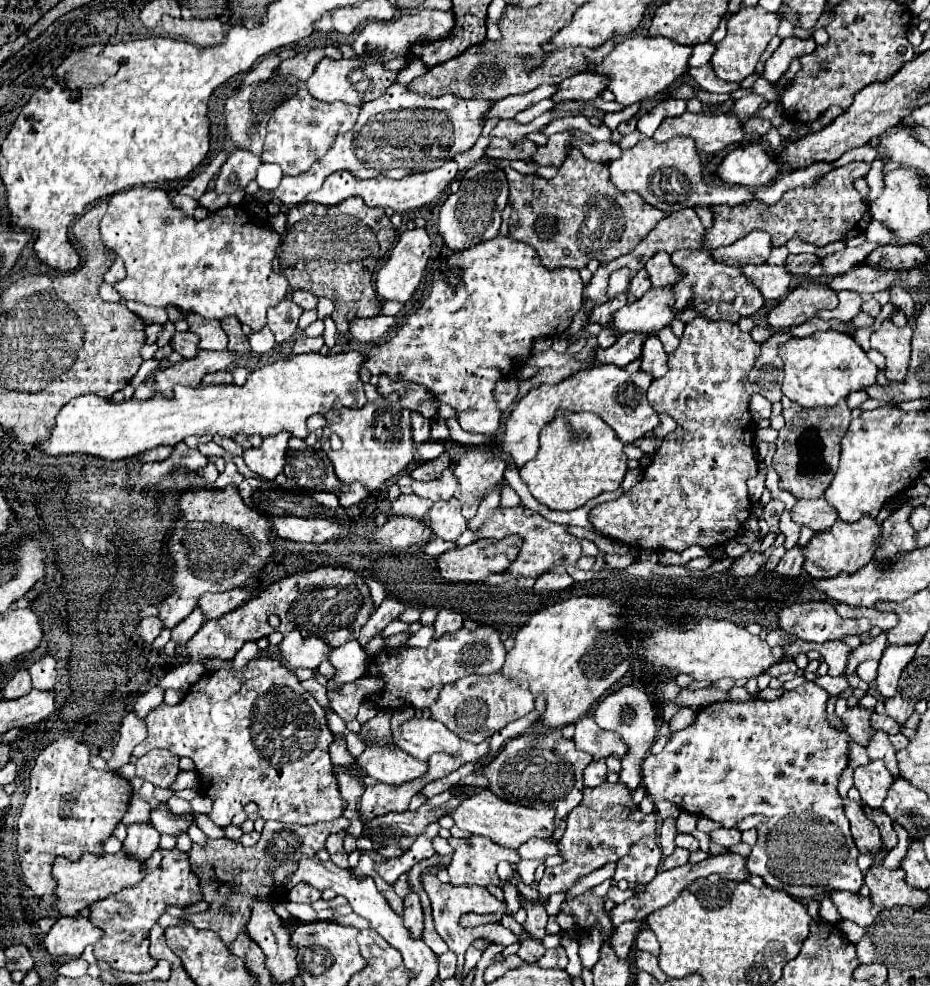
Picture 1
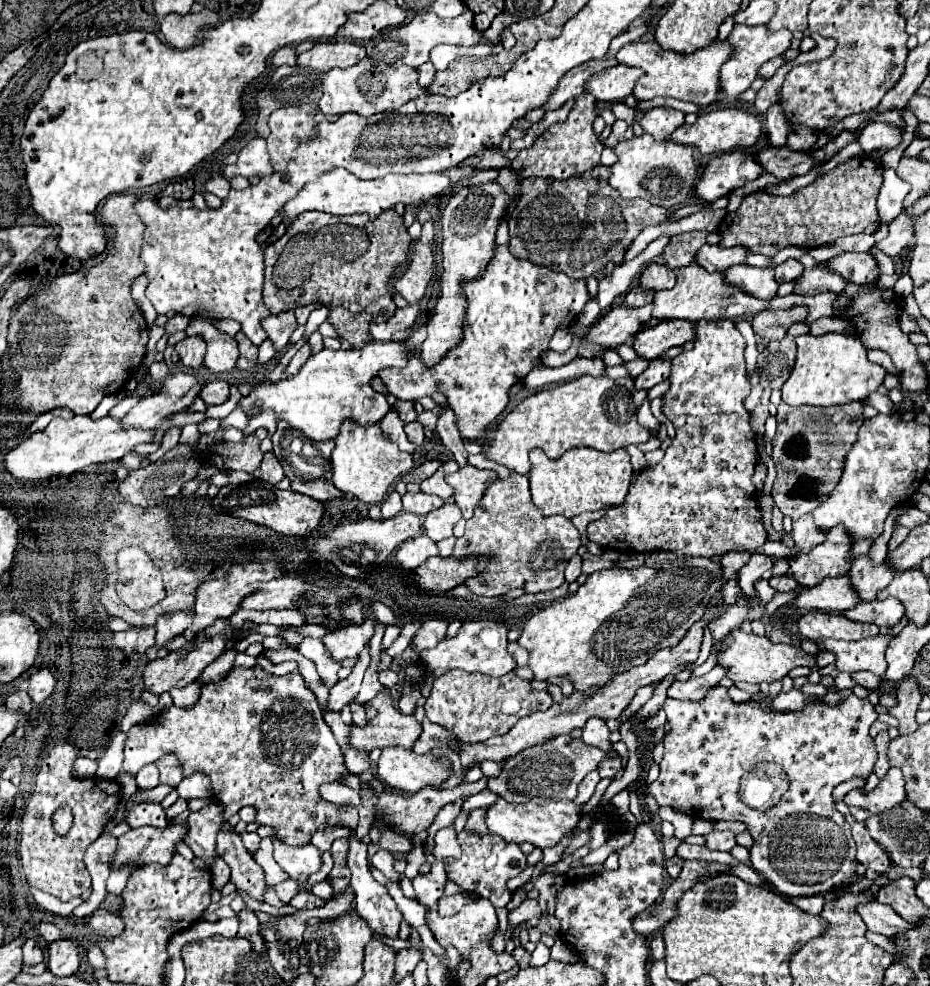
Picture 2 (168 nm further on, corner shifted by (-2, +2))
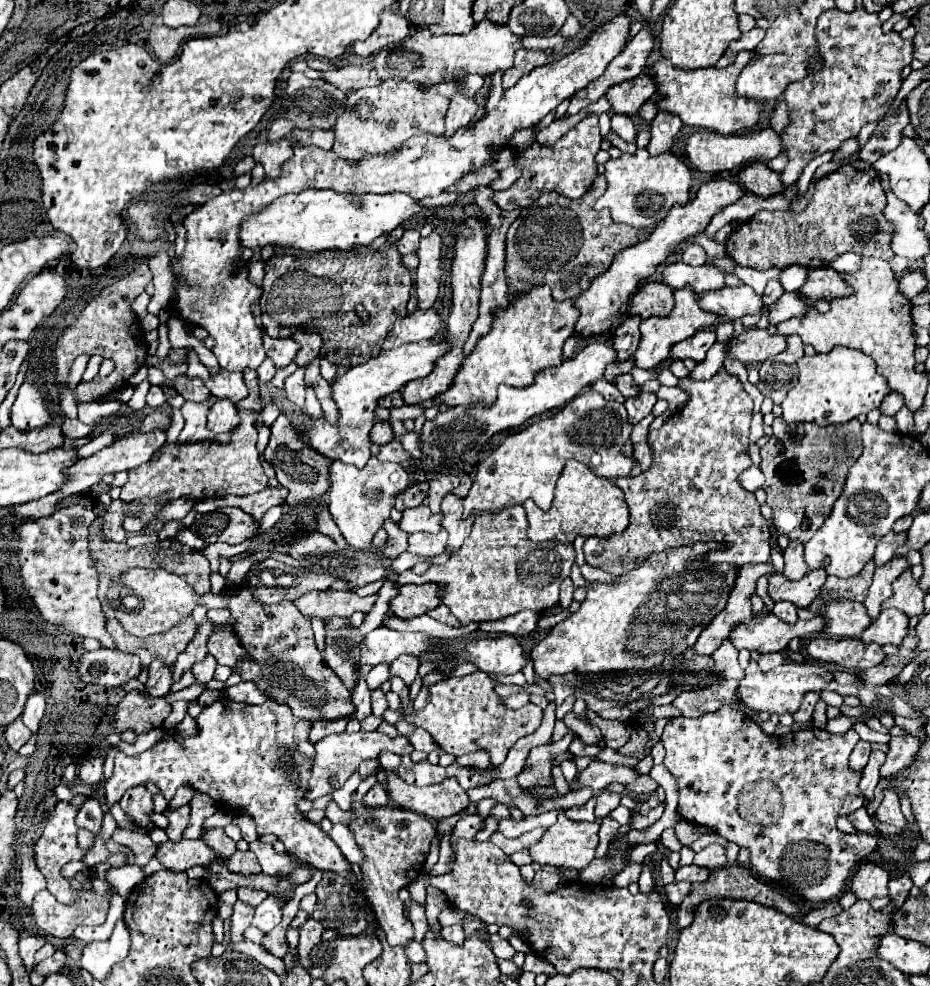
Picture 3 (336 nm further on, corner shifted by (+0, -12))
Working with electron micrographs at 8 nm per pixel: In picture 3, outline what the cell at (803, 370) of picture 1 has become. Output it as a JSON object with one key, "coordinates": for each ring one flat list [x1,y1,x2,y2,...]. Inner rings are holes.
{"coordinates":[[833,348,827,354,803,356,799,362,799,380,783,400,783,420,815,422,819,426,845,424,859,414,879,408,881,400,891,392,887,380,877,374,877,364,871,356,849,348]]}

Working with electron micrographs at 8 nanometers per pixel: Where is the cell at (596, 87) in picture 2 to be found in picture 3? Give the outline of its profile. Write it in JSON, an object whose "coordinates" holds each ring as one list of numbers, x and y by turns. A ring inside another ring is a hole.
{"coordinates":[[641,72,633,80,627,80,623,84,615,84,605,94,613,112,633,116,639,112,639,108,655,94,657,84,651,72]]}

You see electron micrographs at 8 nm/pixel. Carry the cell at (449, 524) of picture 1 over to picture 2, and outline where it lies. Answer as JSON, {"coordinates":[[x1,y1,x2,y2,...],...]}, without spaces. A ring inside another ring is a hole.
{"coordinates":[[445,502,441,508,429,512,425,516,425,522,423,522,423,528,425,528,425,534,433,540,433,542,439,542,443,538,449,538,453,536,453,526,461,520,461,510,455,502]]}

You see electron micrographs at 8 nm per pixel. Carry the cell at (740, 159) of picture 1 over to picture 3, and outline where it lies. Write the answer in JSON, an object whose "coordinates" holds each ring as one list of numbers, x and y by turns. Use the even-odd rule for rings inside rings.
{"coordinates":[[719,176,719,178,705,182,699,188,697,196,693,200,689,200,685,206,675,204,675,208,671,208,671,212,667,214,667,220,661,220,645,240,627,248,627,252,621,252,619,256,615,256,611,268,607,268,607,272,603,272,603,276,597,276,595,280,591,280,591,286,585,292,581,292,579,298,575,298,573,304,579,310,579,320,577,320,573,332,581,338,601,336,605,332,611,332,613,326,627,316,629,298,637,290,637,286,643,280,647,280,649,276,653,276,657,272,657,266,665,264,665,258,669,254,673,254,675,248,683,240,705,232,713,214,717,214,719,210,723,210,727,204,735,202,743,194,745,194,743,188,735,180]]}

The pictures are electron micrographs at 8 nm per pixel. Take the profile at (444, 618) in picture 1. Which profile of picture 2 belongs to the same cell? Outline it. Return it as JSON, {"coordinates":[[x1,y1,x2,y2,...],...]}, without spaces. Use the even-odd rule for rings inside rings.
{"coordinates":[[441,618,427,620,427,622,423,622,421,630,417,632,417,636,413,638,411,644,415,644,417,650,433,648,433,646,437,646,439,640,445,638,445,634,447,634,447,626,449,626,449,622,447,622,447,620,441,620]]}

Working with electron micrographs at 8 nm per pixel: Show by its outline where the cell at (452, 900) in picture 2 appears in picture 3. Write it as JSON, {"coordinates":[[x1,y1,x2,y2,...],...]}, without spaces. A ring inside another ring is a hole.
{"coordinates":[[453,924,453,926,449,926,449,928,443,928,443,930,441,930,441,936,443,936,443,940,447,940,447,942,451,942,451,944,463,944,463,940,465,940,463,926,461,926,461,924]]}

